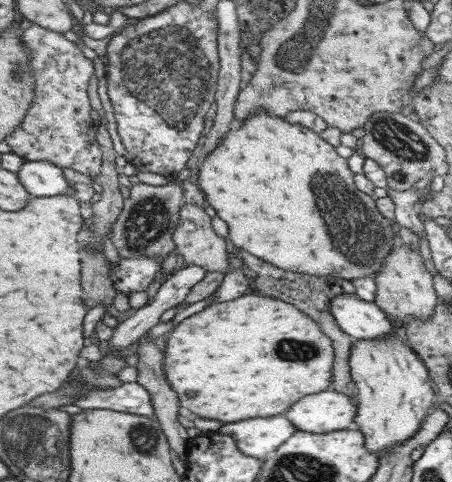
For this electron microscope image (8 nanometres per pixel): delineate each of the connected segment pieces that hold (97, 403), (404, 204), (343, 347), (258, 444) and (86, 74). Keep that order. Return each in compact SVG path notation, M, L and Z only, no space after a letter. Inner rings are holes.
M138 381L125 383L124 386L115 389L97 390L90 393L87 397L80 397L76 406L81 409L106 409L116 412L127 412L128 414L135 414L138 416L151 416L155 414L153 410L153 401L151 400L150 393Z
M385 188L386 196L393 201L394 218L393 223L403 228L407 228L409 232L413 232L419 238L426 238L425 231L423 231L423 223L419 214L415 213L415 202L424 196L426 188L421 190L405 190L395 191Z
M245 250L241 251L242 262L249 266L249 269L256 272L257 276L254 278L256 292L264 296L271 296L273 298L285 300L295 304L297 308L307 313L320 329L332 341L332 348L335 352L335 362L333 362L333 376L331 385L326 390L334 390L345 394L347 397L356 397L356 386L351 377L351 366L348 364L348 359L351 358L352 344L355 342L353 337L346 334L336 323L335 317L332 313L332 300L333 296L337 296L341 292L353 292L353 287L348 283L343 282L341 278L333 276L311 276L305 272L291 272L277 268L275 264L269 264L261 258L257 258L253 253Z
M279 414L227 424L220 433L233 436L243 453L255 458L267 458L267 454L276 452L295 432L296 427L283 414Z
M32 24L23 30L20 40L24 41L24 46L33 56L33 78L37 80L36 98L33 99L24 122L8 136L6 141L12 150L26 161L49 161L61 168L72 168L80 173L96 176L97 179L102 173L104 151L99 148L98 125L91 116L93 106L87 92L91 76L95 74L93 62L85 58L79 44L67 40L62 32L52 31L37 24Z

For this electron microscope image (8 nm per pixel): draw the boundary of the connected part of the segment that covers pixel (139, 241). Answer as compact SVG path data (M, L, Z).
M185 168L174 183L153 187L139 183L130 188L130 195L125 199L110 238L120 256L127 259L133 256L159 256L164 259L175 250L175 234L181 222L181 208L185 202L183 182L196 182L196 175L195 168Z

